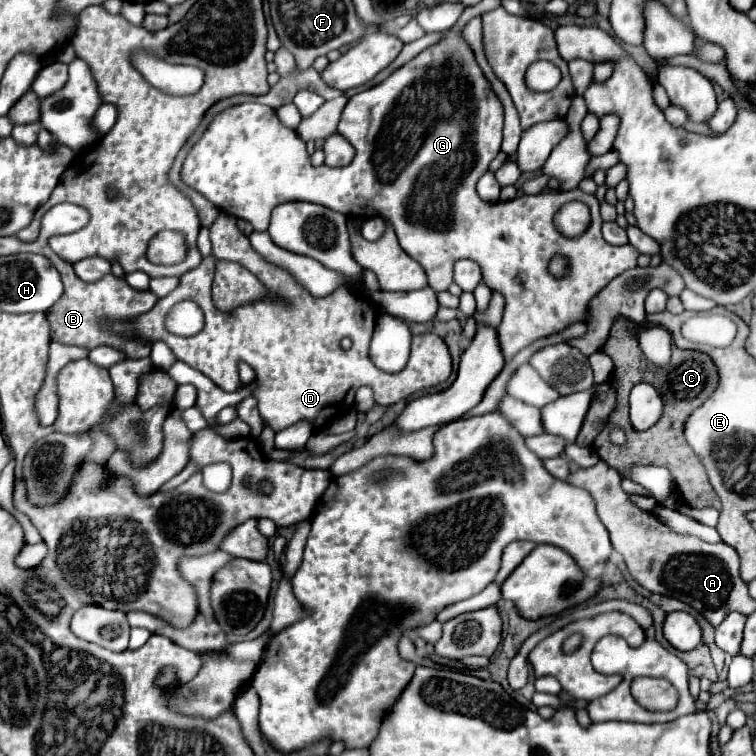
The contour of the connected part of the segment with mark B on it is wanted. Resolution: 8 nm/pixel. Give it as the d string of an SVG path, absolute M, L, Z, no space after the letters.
M53 256L51 264L57 268L61 274L65 292L61 300L47 312L47 320L51 322L51 338L61 342L61 344L73 344L73 346L85 346L85 348L97 348L97 346L113 346L119 348L127 354L127 358L147 358L151 354L151 344L137 340L137 338L127 338L119 336L113 332L103 330L101 320L133 320L145 312L149 312L157 304L157 296L151 290L135 290L127 284L125 278L115 278L113 274L107 274L105 278L89 284L83 282L79 276L75 276L73 264L65 262L59 257Z

